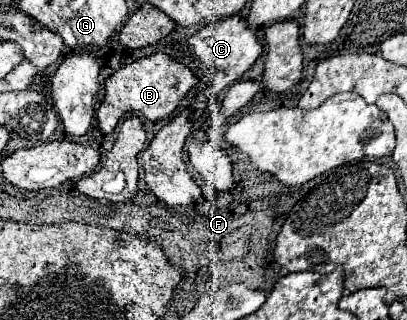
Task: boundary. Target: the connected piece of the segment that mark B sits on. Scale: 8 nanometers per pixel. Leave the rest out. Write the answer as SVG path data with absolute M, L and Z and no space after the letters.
M152 54L140 60L134 60L132 64L116 70L112 76L106 78L104 88L104 100L98 108L98 128L102 134L114 132L116 124L126 116L144 116L152 122L162 120L170 116L180 100L186 96L186 92L198 82L198 78L186 68L184 64L172 60L168 54Z

